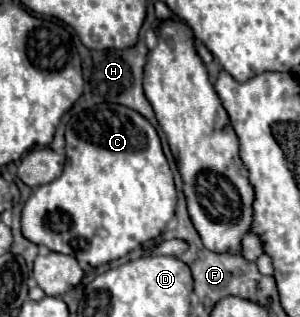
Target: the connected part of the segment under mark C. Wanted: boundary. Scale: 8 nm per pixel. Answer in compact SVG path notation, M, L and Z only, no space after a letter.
M100 103L100 105L94 105L94 107L74 115L68 121L68 125L66 125L66 165L64 165L64 173L58 179L54 179L52 183L40 185L32 191L30 199L26 201L26 205L22 209L22 233L24 233L26 239L30 239L36 245L46 245L50 251L64 253L64 255L70 255L78 261L86 261L92 267L98 267L98 265L104 265L108 261L120 259L126 253L140 247L142 243L158 237L164 231L164 227L168 225L168 221L174 217L174 209L176 209L176 187L174 187L172 171L170 171L170 165L164 157L162 143L160 143L160 137L158 137L156 129L138 111L132 111L128 107L120 107L116 103Z

